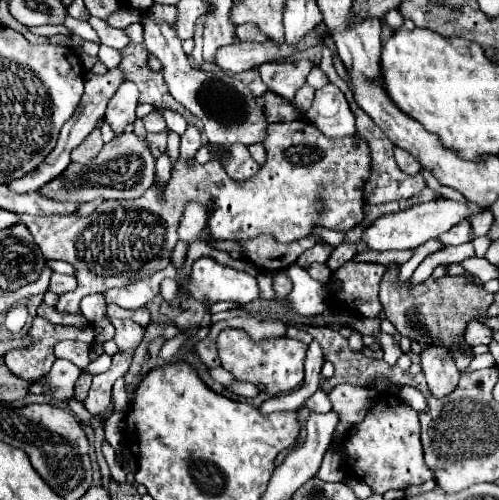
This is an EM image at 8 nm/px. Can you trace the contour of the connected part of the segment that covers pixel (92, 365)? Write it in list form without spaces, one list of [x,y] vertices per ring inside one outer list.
[[[103,353],[103,355],[99,355],[97,359],[89,361],[89,365],[87,365],[83,371],[87,371],[89,375],[99,375],[99,373],[107,371],[107,369],[109,369],[109,365],[111,365],[111,357]]]

